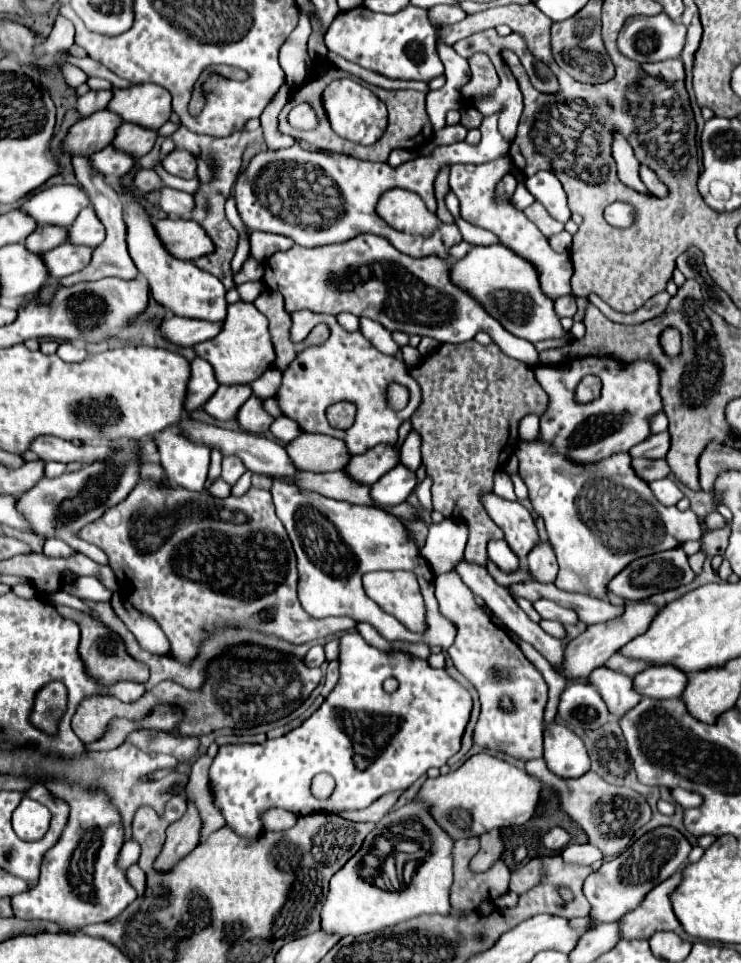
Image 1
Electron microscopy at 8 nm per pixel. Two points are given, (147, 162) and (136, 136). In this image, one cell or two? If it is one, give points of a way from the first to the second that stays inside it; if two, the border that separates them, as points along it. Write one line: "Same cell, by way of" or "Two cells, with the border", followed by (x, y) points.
Two cells, with the border (137, 159), (145, 156), (153, 149), (155, 142), (157, 141), (158, 135)

